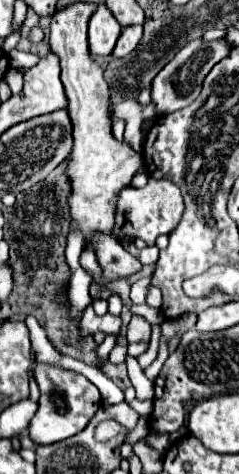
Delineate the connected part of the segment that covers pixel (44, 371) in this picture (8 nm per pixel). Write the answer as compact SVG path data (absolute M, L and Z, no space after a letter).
M38 363L34 367L34 377L40 387L40 401L38 411L30 421L30 439L36 445L52 445L80 433L88 425L88 421L96 415L102 403L100 391L80 373Z

